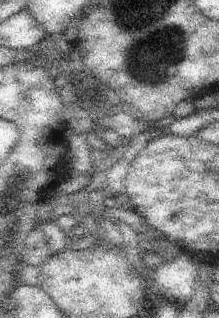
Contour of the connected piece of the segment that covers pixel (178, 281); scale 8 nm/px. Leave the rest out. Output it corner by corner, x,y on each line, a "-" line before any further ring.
185,250
173,261
163,261
154,273
157,290
177,302
190,300
197,277
197,261

